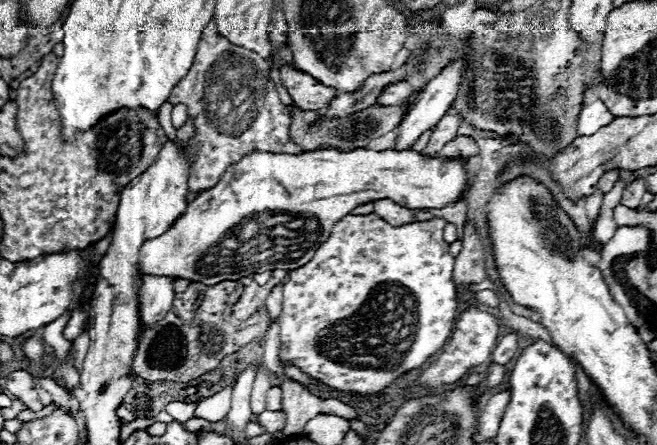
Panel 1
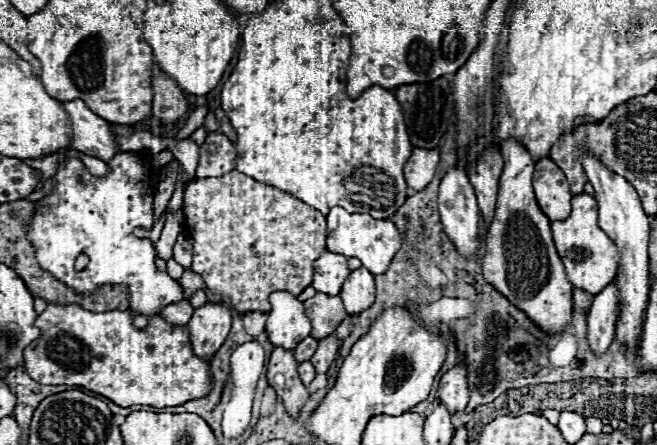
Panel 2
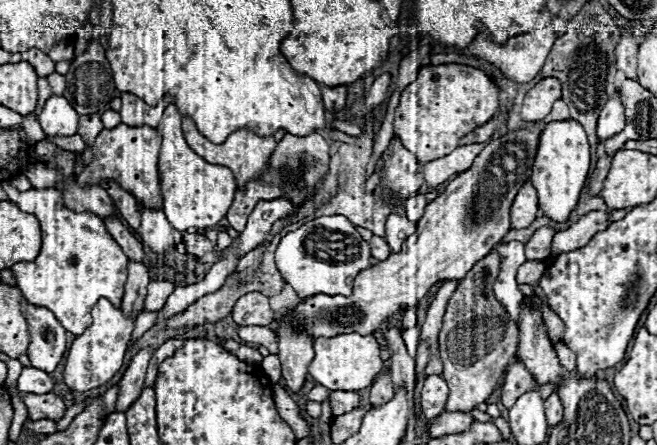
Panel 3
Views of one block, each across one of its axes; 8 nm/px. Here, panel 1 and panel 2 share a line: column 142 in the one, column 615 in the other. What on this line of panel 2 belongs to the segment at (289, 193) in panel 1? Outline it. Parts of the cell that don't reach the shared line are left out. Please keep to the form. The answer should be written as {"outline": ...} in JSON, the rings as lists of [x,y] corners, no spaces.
{"outline":[[[582,192],[572,198],[572,214],[562,222],[552,222],[552,234],[568,280],[576,288],[582,288],[590,294],[598,294],[614,280],[618,270],[618,248],[606,236],[606,232],[598,228],[598,206],[590,194]]]}

